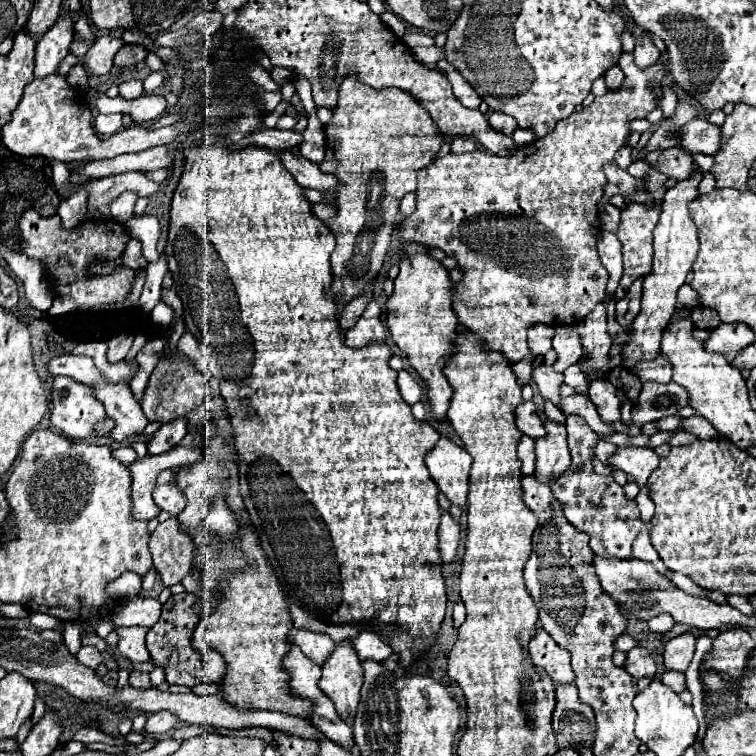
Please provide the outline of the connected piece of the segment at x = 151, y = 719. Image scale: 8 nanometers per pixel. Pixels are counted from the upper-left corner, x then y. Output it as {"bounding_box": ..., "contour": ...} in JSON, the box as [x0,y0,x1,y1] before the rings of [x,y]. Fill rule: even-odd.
{"bounding_box":[143,711,177,735],"contour":[[[159,711],[159,713],[147,715],[147,725],[145,725],[145,731],[143,733],[151,733],[151,735],[167,733],[175,725],[177,725],[177,717],[175,715],[171,715],[169,711],[163,711],[163,713]]]}

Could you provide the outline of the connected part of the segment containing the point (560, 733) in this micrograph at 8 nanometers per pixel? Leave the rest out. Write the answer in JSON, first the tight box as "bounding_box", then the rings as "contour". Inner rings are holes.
{"bounding_box":[553,685,595,749],"contour":[[[557,685],[557,707],[553,713],[553,731],[559,749],[591,747],[595,743],[595,715],[591,707],[579,701],[575,685]]]}

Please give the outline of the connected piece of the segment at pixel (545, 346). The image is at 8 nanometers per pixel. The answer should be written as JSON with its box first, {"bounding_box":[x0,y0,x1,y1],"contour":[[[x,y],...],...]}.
{"bounding_box":[527,325,555,357],"contour":[[[537,325],[537,327],[531,327],[531,329],[527,331],[531,355],[533,355],[533,357],[545,355],[545,353],[551,349],[551,339],[553,339],[553,335],[555,335],[555,329],[549,327],[549,325]]]}

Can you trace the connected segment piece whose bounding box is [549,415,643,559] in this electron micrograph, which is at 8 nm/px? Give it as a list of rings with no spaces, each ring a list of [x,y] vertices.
[[[579,415],[567,417],[567,433],[569,433],[569,451],[571,451],[571,469],[561,477],[549,483],[555,499],[561,503],[567,521],[585,531],[591,537],[591,549],[599,557],[631,557],[631,545],[643,529],[643,521],[639,519],[639,509],[635,501],[629,501],[623,493],[623,487],[609,475],[593,473],[593,447],[599,437],[591,431],[591,427]]]

